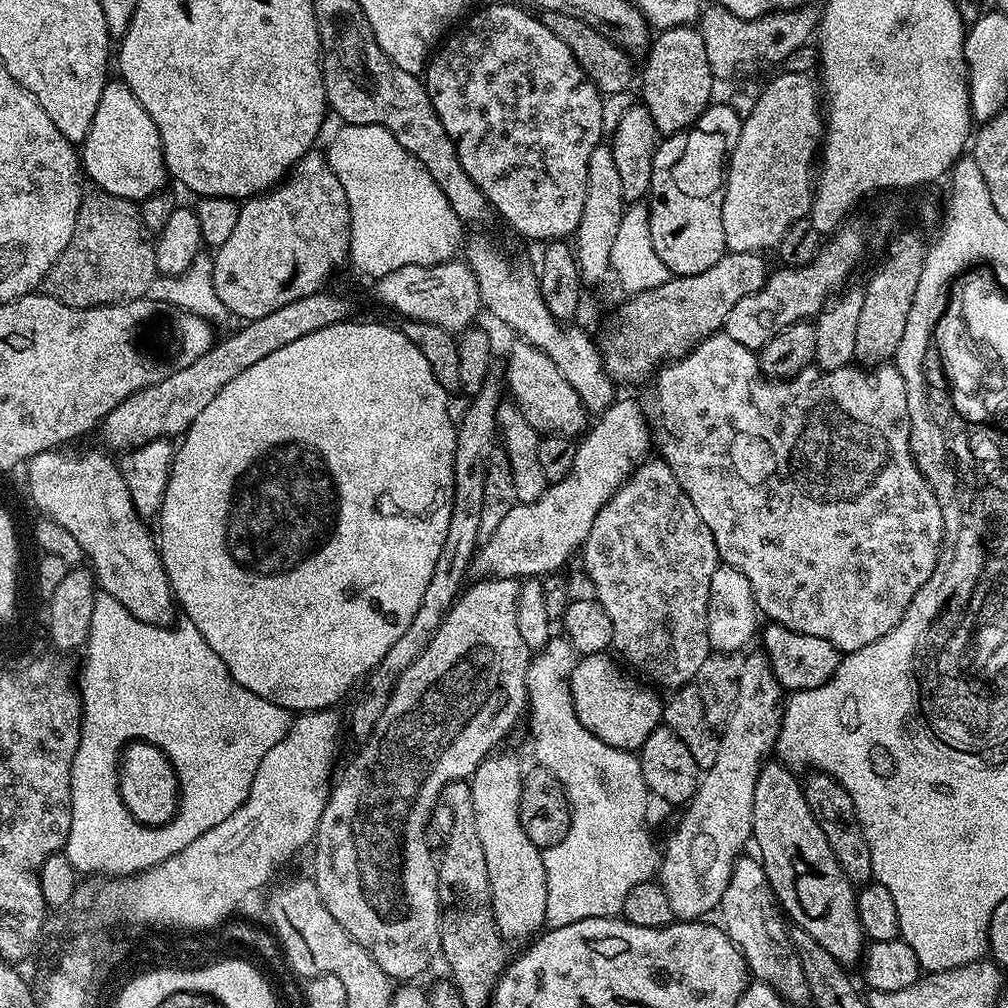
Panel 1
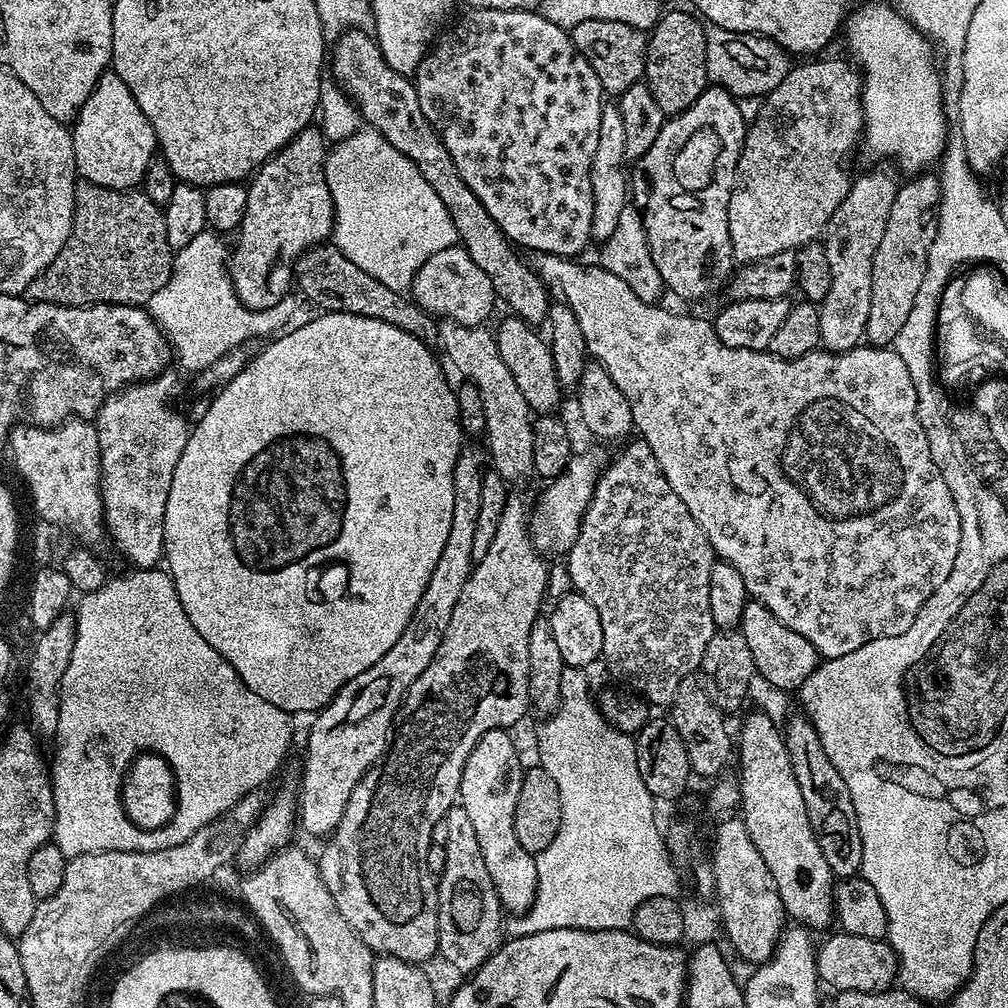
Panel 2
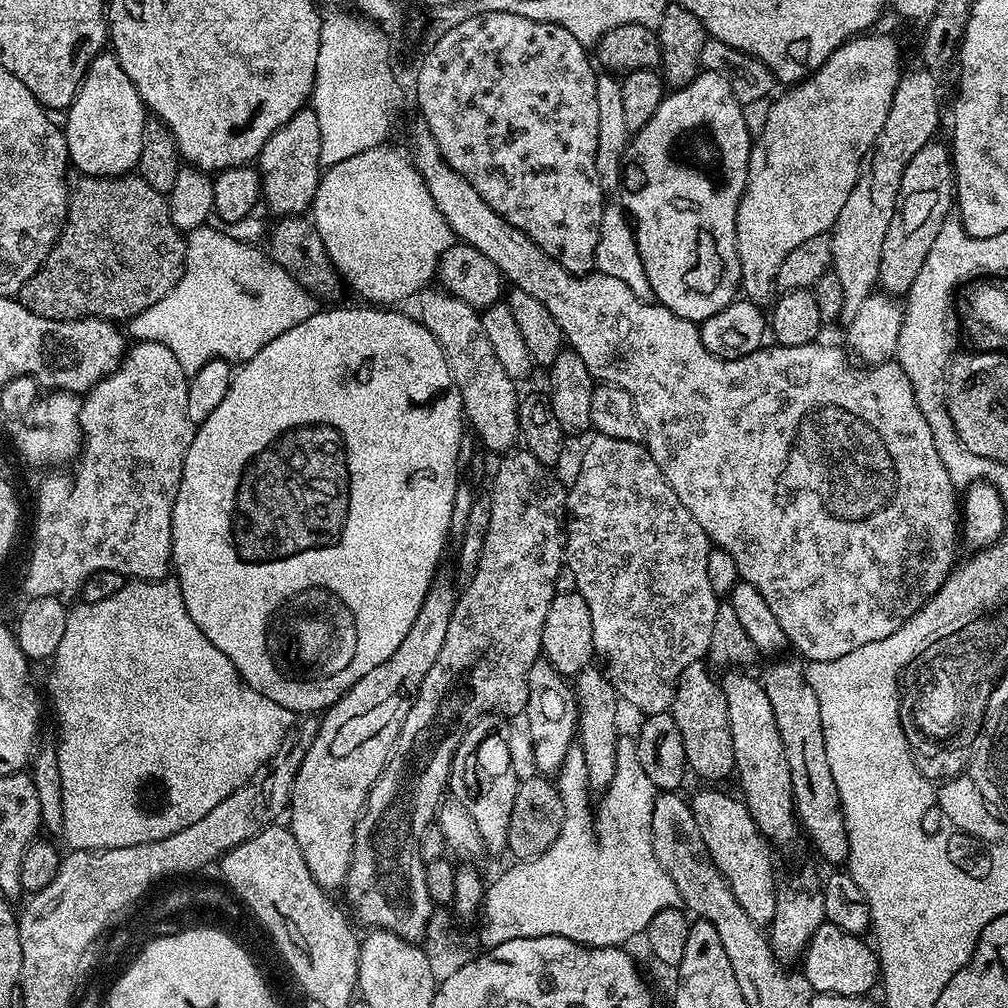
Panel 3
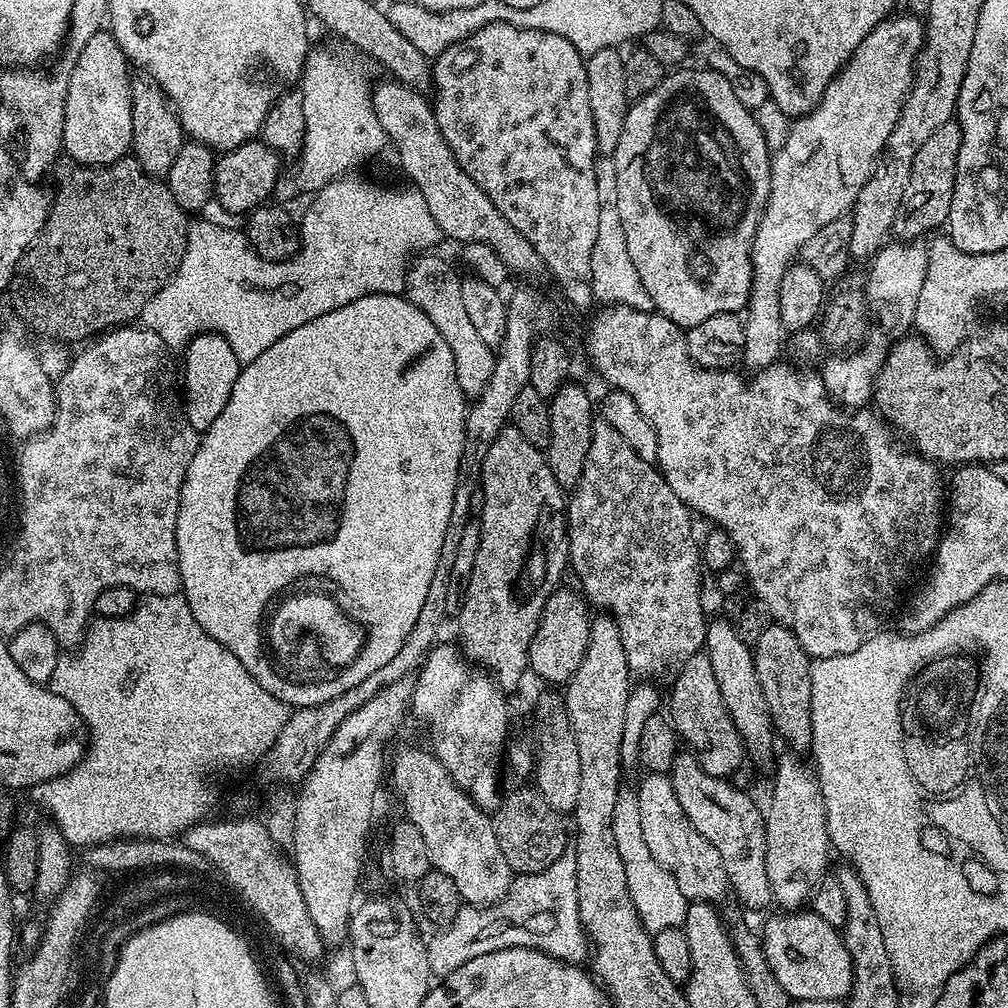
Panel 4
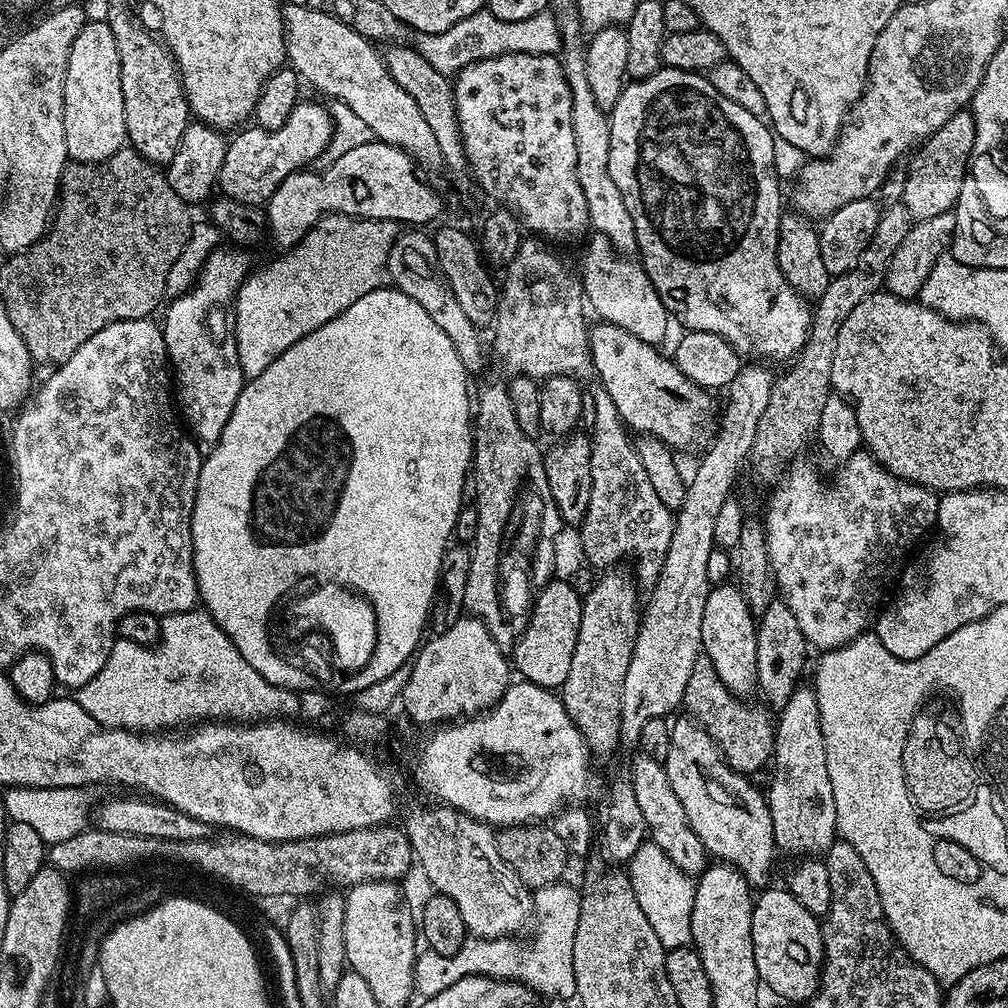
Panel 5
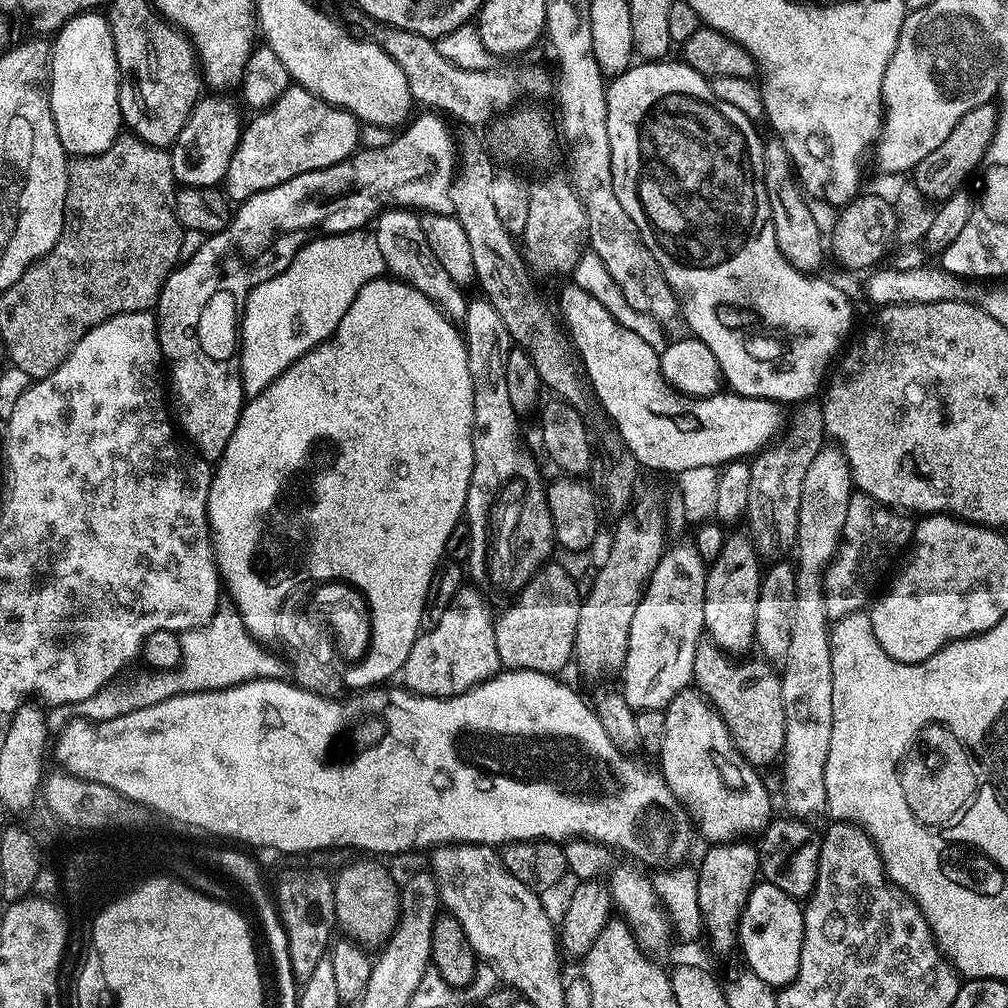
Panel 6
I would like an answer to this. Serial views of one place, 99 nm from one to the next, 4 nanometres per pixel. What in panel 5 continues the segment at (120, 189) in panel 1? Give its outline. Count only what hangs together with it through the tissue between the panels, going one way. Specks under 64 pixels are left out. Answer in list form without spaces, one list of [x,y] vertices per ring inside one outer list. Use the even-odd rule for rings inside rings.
[[[89,19],[78,38],[74,38],[74,46],[70,46],[64,87],[64,125],[69,161],[77,164],[102,162],[125,147],[128,139],[118,42],[114,42],[114,34],[103,19]]]

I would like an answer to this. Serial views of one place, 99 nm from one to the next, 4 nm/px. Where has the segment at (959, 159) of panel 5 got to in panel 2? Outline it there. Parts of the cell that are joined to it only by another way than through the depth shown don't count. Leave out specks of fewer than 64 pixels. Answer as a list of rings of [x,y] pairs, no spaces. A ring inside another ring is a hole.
[[[916,174],[905,184],[896,189],[894,206],[890,206],[890,218],[886,222],[886,230],[882,234],[882,242],[878,242],[878,250],[874,254],[872,267],[872,289],[870,290],[870,318],[864,331],[867,343],[872,346],[888,346],[895,341],[898,330],[906,323],[906,317],[914,306],[914,297],[918,295],[918,286],[922,286],[922,277],[926,275],[926,262],[930,254],[930,246],[934,246],[934,234],[938,230],[938,214],[940,213],[940,177]]]

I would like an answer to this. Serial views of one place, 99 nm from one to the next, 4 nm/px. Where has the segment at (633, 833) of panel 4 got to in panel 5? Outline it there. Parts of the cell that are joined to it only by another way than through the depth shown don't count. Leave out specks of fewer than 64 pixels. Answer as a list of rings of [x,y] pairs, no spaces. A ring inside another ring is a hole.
[[[645,842],[626,865],[628,881],[632,884],[634,898],[638,898],[638,906],[642,906],[642,914],[646,914],[650,926],[654,926],[654,934],[658,934],[658,942],[662,942],[665,950],[670,948],[687,948],[692,943],[690,930],[690,914],[694,910],[694,894],[696,886],[693,877],[687,872],[678,870],[662,849],[651,842]]]

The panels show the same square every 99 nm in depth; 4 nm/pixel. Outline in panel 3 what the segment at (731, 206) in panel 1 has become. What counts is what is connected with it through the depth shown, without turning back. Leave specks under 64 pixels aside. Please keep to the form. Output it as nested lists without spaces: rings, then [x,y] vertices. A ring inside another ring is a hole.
[[[861,34],[852,37],[844,44],[840,44],[838,50],[834,50],[830,54],[827,62],[814,75],[808,76],[798,84],[791,85],[787,90],[784,90],[780,97],[777,95],[772,100],[770,112],[766,115],[766,124],[762,132],[752,141],[748,177],[738,206],[736,245],[738,246],[738,258],[740,259],[740,287],[743,295],[754,304],[764,306],[773,299],[774,293],[777,291],[776,275],[778,274],[778,266],[782,266],[782,262],[786,262],[786,258],[790,254],[790,250],[794,250],[794,246],[802,246],[802,242],[806,242],[806,238],[823,236],[832,229],[838,214],[842,214],[842,206],[846,203],[846,198],[850,198],[850,190],[854,190],[854,186],[858,182],[864,157],[868,155],[868,152],[874,146],[874,138],[878,138],[878,134],[882,134],[882,126],[886,126],[886,114],[890,114],[894,90],[898,86],[902,75],[902,60],[900,64],[900,48],[890,37],[872,35]]]

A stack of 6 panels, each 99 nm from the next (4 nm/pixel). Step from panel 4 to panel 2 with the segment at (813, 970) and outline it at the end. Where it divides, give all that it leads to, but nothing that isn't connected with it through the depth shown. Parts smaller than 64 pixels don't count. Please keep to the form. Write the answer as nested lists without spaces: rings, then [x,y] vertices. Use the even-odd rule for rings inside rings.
[[[837,931],[816,954],[816,974],[836,992],[862,990],[863,992],[887,992],[897,983],[900,959],[887,939],[858,938],[849,932]]]

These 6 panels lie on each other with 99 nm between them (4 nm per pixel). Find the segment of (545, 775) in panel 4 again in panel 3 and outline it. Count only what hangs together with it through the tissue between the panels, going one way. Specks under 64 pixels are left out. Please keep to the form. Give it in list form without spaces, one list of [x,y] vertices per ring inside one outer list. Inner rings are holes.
[[[543,658],[536,660],[534,666],[530,666],[528,675],[528,740],[532,743],[532,760],[536,763],[535,771],[540,774],[555,774],[560,771],[562,762],[566,758],[569,748],[573,747],[577,737],[578,713],[576,711],[576,693],[573,685],[550,662]]]

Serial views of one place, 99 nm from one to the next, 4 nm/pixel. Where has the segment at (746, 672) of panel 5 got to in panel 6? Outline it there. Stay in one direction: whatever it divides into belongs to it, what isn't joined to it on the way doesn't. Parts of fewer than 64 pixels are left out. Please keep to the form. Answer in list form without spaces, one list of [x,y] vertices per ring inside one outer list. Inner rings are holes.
[[[744,534],[742,536],[729,535],[722,546],[722,554],[718,554],[718,558],[712,564],[707,565],[706,571],[708,577],[704,587],[704,631],[707,639],[715,644],[720,651],[727,654],[736,654],[734,652],[751,653],[748,651],[753,651],[756,639],[754,634],[754,606],[758,602],[758,594],[760,593],[762,562],[758,558],[749,537]]]

